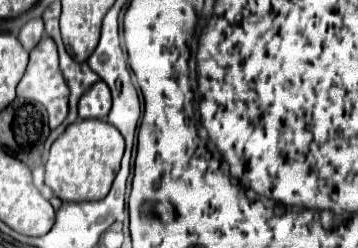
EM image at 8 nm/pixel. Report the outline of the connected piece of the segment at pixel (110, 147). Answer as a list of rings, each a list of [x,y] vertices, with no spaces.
[[[96,118],[78,120],[76,124],[70,124],[50,148],[46,162],[46,186],[50,186],[60,200],[102,200],[110,192],[112,180],[120,170],[122,154],[124,138],[116,132],[116,128],[112,128],[112,124]]]

